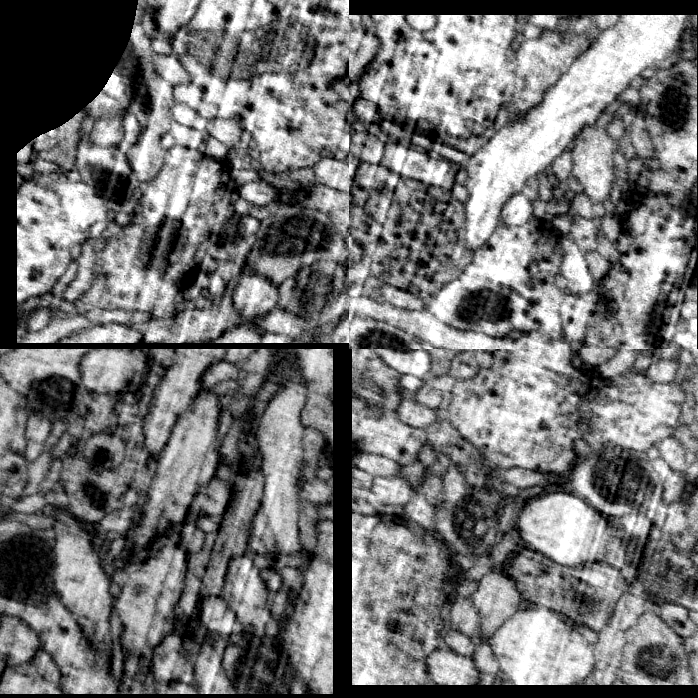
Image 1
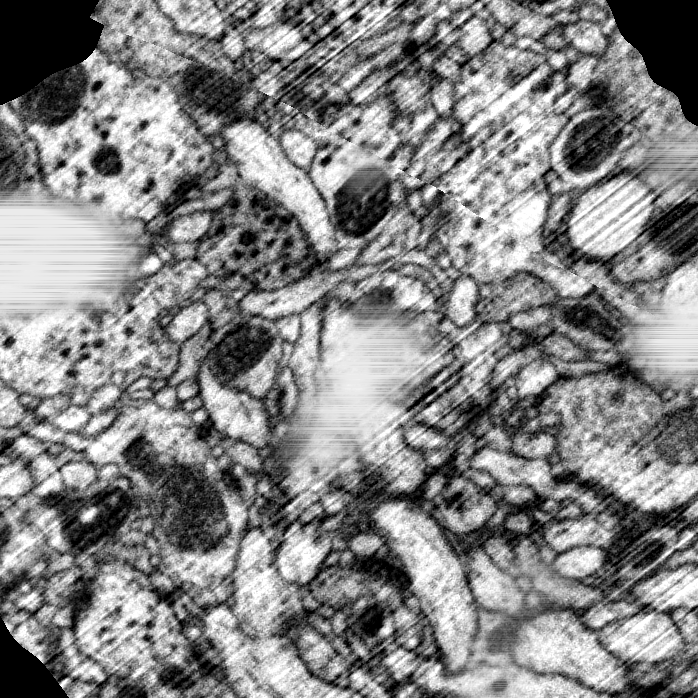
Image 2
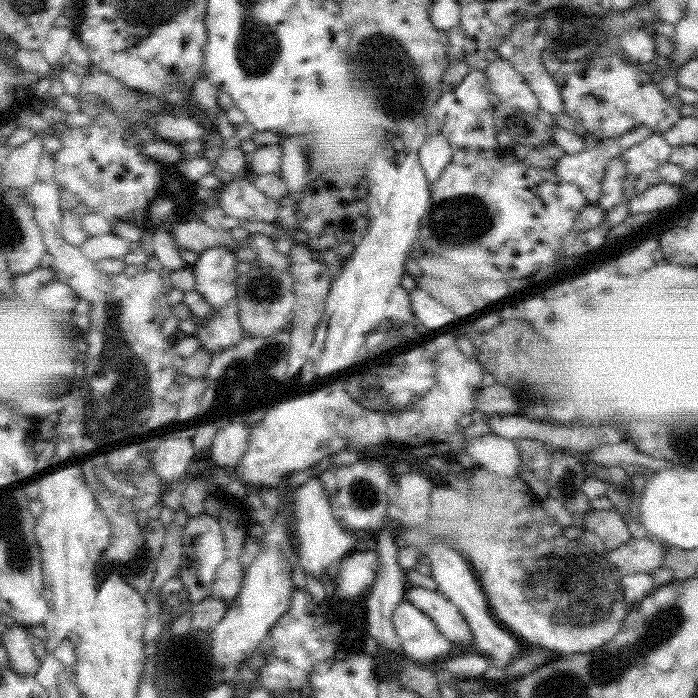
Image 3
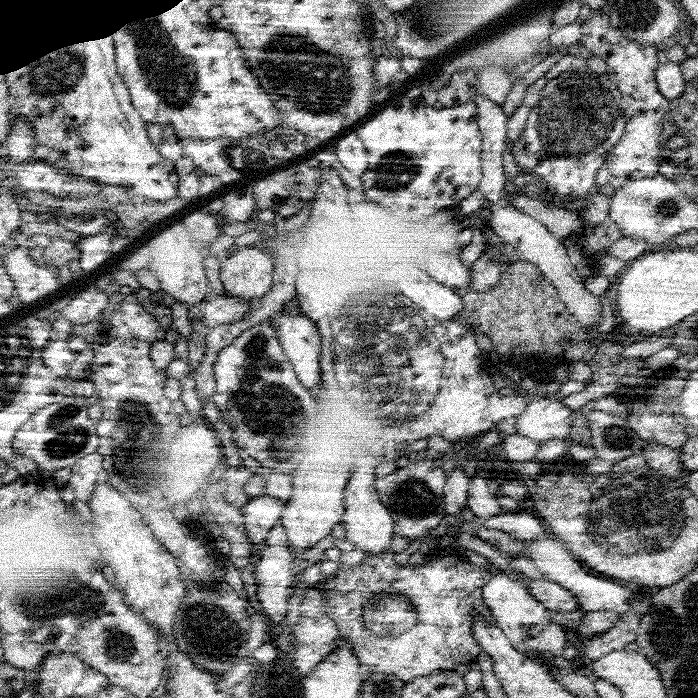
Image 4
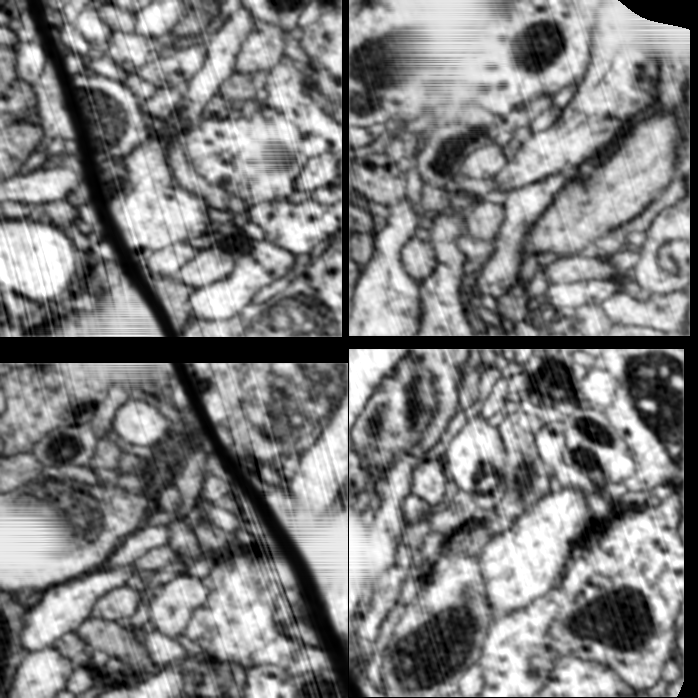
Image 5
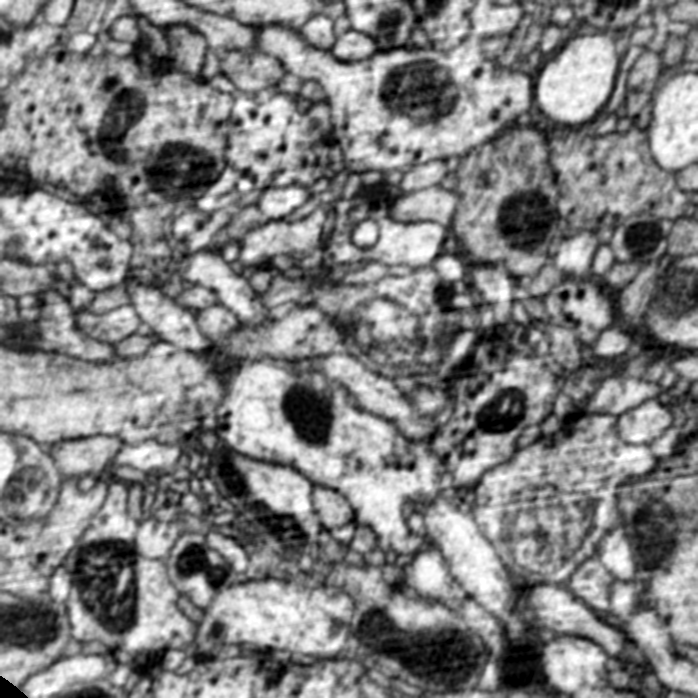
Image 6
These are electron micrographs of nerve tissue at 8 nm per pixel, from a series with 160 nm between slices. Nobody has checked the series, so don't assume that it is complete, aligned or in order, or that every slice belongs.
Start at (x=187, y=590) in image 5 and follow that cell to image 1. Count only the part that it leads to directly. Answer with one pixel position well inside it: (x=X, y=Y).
(x=218, y=618)

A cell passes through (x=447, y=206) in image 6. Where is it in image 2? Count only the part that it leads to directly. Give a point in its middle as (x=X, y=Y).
(x=297, y=297)

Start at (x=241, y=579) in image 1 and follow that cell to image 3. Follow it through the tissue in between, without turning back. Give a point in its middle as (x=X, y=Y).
(x=447, y=615)

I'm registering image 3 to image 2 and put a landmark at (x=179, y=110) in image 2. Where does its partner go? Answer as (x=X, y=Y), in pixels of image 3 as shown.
(x=344, y=63)

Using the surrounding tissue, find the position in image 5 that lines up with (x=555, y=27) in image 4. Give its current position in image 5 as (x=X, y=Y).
(x=110, y=44)

